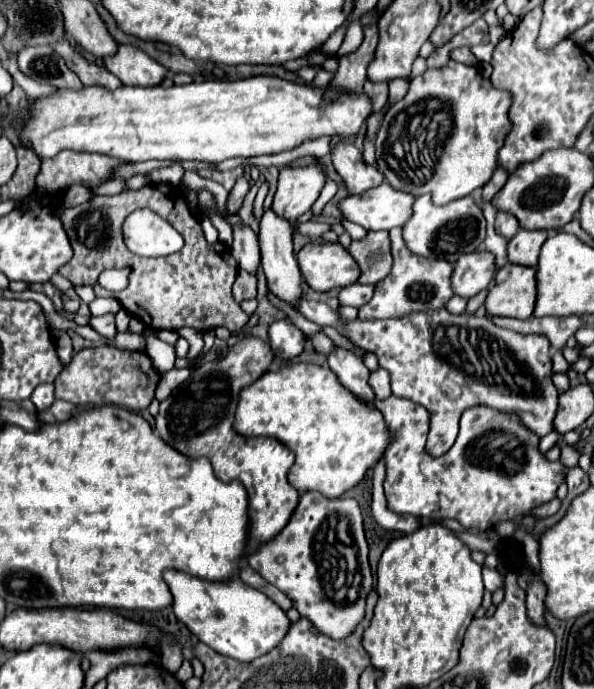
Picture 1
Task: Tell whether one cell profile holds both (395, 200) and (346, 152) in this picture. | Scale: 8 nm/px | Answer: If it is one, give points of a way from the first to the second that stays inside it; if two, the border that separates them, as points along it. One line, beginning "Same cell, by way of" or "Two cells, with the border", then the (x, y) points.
Two cells, with the border (349, 194), (358, 195), (364, 193), (367, 189), (378, 187), (385, 180)

